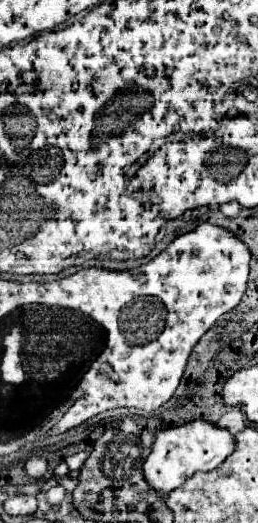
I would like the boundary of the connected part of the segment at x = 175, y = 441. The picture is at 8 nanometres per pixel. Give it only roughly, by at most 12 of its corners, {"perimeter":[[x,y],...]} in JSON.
{"perimeter":[[196,419],[160,429],[144,461],[162,497],[234,449],[228,429]]}

